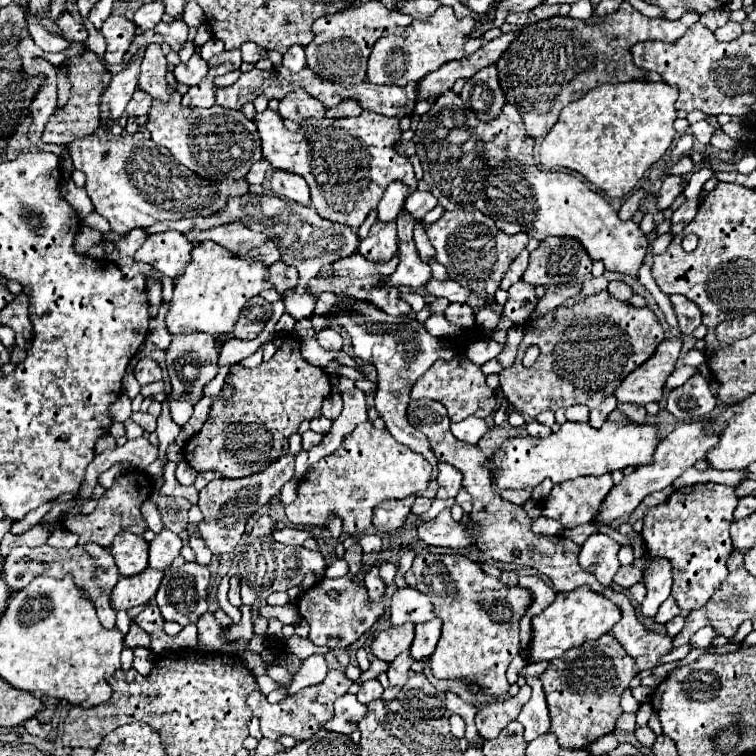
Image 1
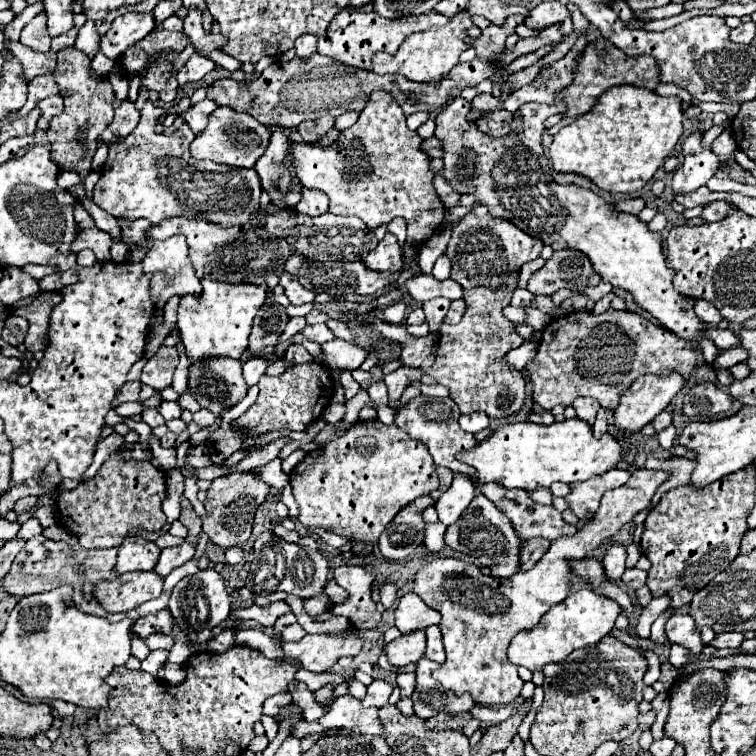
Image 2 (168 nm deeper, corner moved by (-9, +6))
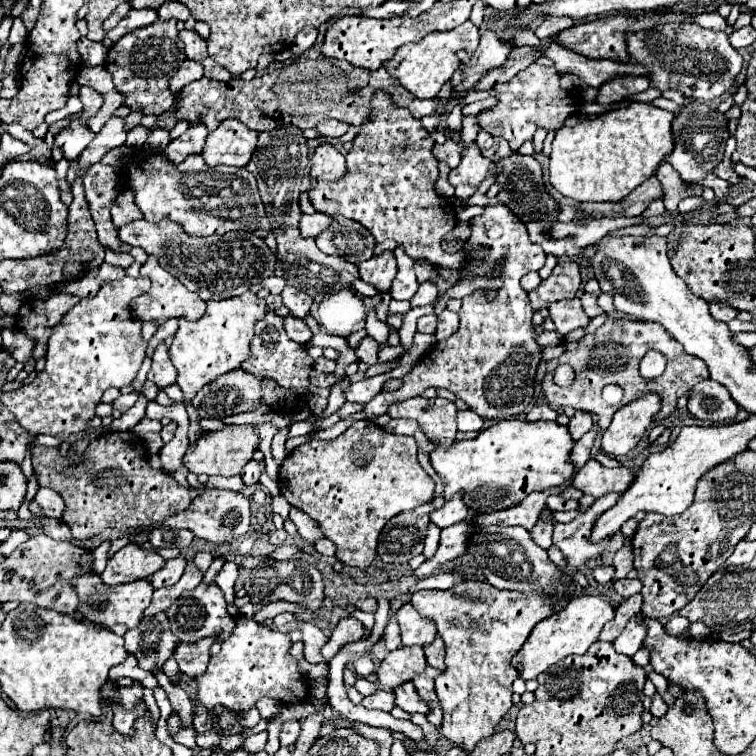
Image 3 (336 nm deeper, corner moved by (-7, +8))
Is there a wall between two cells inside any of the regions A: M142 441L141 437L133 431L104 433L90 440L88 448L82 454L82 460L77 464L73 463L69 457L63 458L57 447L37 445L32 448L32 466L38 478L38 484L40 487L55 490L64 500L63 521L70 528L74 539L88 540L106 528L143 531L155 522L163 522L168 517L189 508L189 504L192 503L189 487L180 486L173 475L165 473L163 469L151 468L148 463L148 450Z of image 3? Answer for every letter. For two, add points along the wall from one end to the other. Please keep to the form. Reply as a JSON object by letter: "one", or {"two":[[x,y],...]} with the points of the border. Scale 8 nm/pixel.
{"A":"one"}

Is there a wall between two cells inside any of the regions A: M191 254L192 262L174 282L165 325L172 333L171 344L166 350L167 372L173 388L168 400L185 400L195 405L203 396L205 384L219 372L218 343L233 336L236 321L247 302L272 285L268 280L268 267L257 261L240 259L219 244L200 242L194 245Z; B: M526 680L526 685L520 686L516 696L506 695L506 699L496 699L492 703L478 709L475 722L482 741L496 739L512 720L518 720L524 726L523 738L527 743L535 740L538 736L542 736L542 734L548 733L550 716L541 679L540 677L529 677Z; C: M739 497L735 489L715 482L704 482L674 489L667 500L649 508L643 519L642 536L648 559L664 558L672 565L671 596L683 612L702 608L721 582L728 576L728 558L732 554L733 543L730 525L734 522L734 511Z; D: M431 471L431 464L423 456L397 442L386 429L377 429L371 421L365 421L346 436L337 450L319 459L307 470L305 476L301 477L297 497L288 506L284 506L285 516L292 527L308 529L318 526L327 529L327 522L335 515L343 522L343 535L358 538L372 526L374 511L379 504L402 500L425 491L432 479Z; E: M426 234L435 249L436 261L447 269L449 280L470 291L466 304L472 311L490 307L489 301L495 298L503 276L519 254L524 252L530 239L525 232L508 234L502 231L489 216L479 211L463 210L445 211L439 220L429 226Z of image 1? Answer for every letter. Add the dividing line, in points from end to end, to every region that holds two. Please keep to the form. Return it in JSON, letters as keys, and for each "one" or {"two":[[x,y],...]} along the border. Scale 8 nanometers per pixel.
{"A":{"two":[[172,335],[200,331],[209,335],[217,343]]},"B":{"two":[[526,685],[531,689],[531,694],[522,706],[521,711],[516,717],[517,719]]},"C":"one","D":"one","E":"one"}

